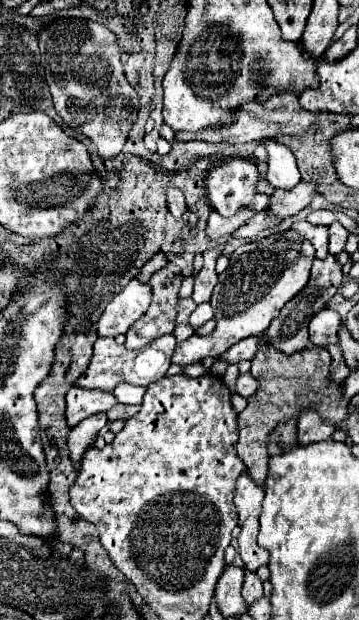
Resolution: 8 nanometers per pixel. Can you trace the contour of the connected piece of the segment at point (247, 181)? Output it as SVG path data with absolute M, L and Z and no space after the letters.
M225 159L213 165L205 177L205 191L211 209L221 217L233 217L249 207L257 195L259 171L249 159Z

